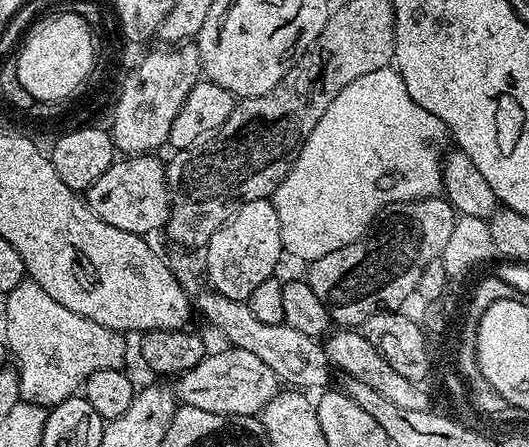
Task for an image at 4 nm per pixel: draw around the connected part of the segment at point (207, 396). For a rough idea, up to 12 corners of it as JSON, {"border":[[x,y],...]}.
{"border":[[233,346],[175,379],[177,399],[256,416],[281,389],[265,361]]}

